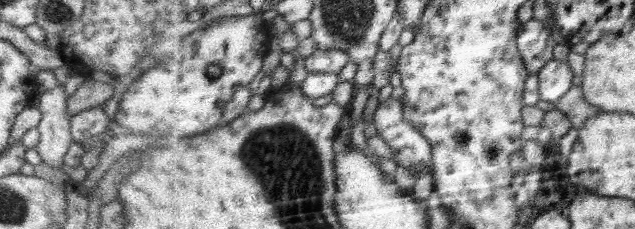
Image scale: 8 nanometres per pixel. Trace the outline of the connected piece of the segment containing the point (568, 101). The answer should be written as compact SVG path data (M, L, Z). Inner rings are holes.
M574 86L563 98L555 103L555 109L565 111L574 124L574 128L583 128L590 118L602 113L600 106L591 104L585 96L582 86Z

